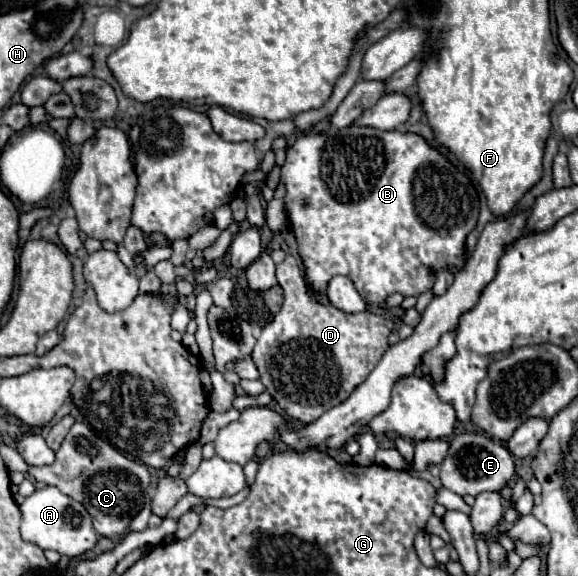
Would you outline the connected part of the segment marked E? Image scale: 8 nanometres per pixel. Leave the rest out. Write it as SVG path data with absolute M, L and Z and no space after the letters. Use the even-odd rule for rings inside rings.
M462 433L450 441L450 451L440 463L440 481L446 489L458 495L472 495L484 491L500 491L508 481L516 477L512 453L498 441L480 433Z

